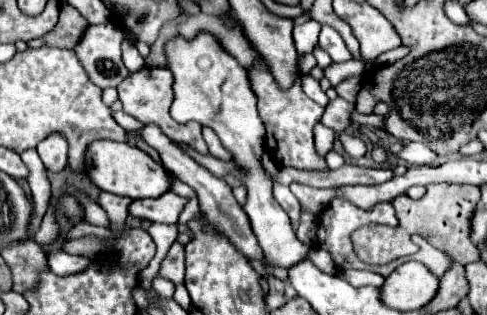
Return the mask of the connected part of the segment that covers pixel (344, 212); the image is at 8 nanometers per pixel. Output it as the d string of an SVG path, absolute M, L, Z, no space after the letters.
M336 196L330 200L330 204L326 206L326 210L322 210L318 214L318 232L316 232L316 238L318 238L318 248L326 250L332 254L332 260L334 264L338 266L338 270L348 270L348 268L354 268L354 270L374 270L378 274L382 274L384 278L394 272L394 268L402 262L406 262L408 258L400 258L400 260L394 260L386 266L366 266L362 262L358 262L358 258L354 258L354 250L350 250L350 230L358 228L358 226L364 226L366 222L382 222L382 224L388 224L388 226L398 226L398 218L394 214L394 206L392 202L378 202L376 206L372 206L370 210L362 210L358 206L354 206L352 202L348 202L346 198L342 196Z

